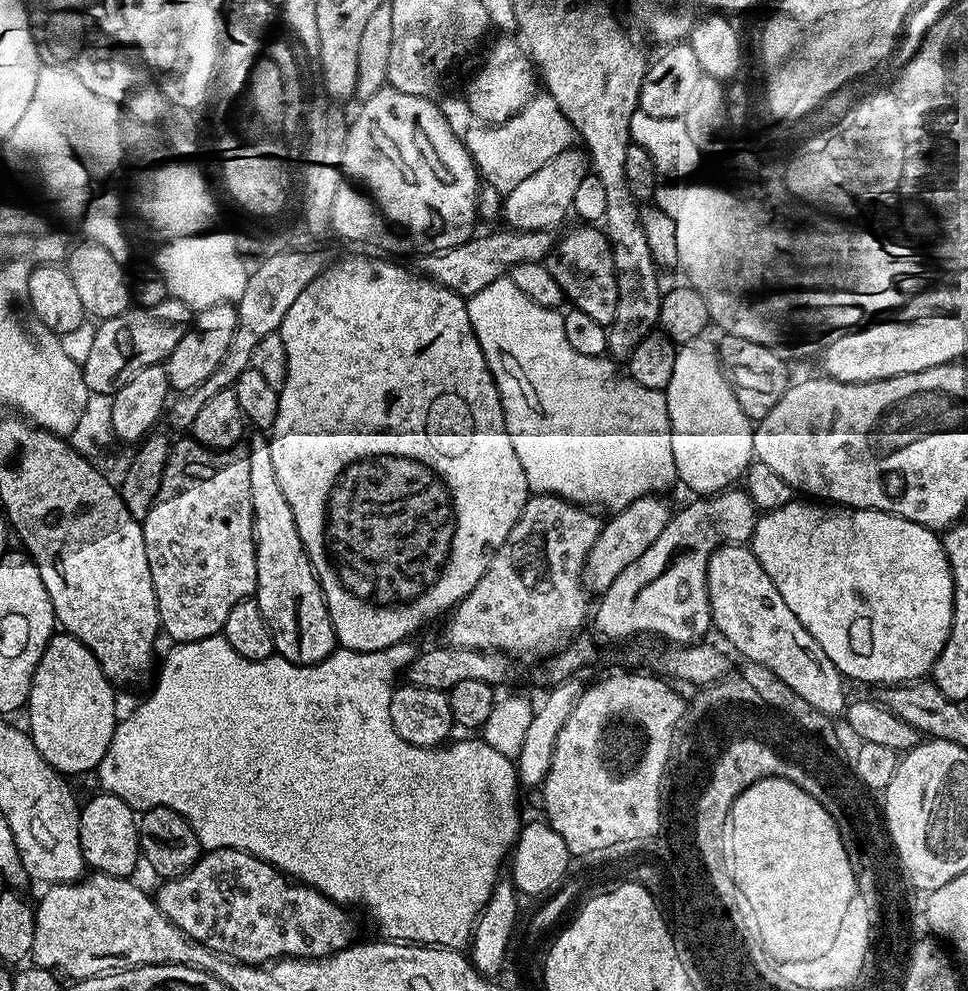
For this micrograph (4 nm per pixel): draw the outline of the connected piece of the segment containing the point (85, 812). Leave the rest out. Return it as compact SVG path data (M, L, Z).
M99 794L80 808L80 849L85 865L92 872L107 876L131 877L136 863L141 863L140 825L137 813L122 798Z

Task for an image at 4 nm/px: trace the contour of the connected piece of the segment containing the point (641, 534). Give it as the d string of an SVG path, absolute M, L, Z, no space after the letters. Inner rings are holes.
M660 494L638 498L630 506L619 509L613 515L616 517L609 524L607 521L601 527L594 546L588 552L588 557L584 559L582 579L589 593L603 594L614 582L614 578L618 578L618 574L622 574L622 570L626 570L630 562L642 558L642 554L646 554L646 550L656 541L658 534L666 530L674 512L673 509L668 509L664 499L665 497Z

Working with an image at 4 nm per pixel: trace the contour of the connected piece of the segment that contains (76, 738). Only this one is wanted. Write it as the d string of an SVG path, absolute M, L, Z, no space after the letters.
M67 634L53 635L34 670L28 695L27 731L34 746L57 772L88 772L99 769L118 723L113 681L102 670L94 654Z

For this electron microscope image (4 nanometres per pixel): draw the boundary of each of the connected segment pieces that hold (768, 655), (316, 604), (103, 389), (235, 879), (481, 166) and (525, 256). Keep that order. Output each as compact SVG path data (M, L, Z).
M726 544L717 548L708 557L706 583L708 585L708 605L712 611L712 628L720 631L744 655L745 661L753 660L774 670L774 674L778 674L778 678L782 678L782 682L786 682L786 686L790 686L790 690L794 690L794 694L802 694L802 698L806 698L806 702L810 702L810 706L822 710L829 718L836 718L839 712L841 715L845 711L845 679L834 666L834 662L830 662L830 658L826 658L822 646L818 646L818 642L814 642L810 630L806 630L802 626L802 622L798 622L798 618L794 618L794 610L790 610L790 606L786 606L782 594L778 594L778 586L774 586L770 574L766 574L766 570L762 570L751 547L744 544Z
M253 433L248 446L250 492L252 506L252 537L255 539L256 591L254 599L274 639L275 653L295 664L320 664L335 652L338 641L329 615L324 592L317 580L309 556L305 552L294 512L278 486L270 456L269 439Z
M171 298L158 302L158 306L142 308L139 306L129 307L128 311L118 314L118 318L101 320L95 326L96 333L92 336L92 341L88 344L88 353L82 359L82 383L89 393L97 392L100 396L111 398L138 370L146 370L146 366L152 366L167 361L168 355L182 342L182 338L187 334L190 321L193 319L193 309L187 308L180 300Z
M219 848L213 852L205 851L201 855L200 860L193 866L190 871L181 876L173 876L165 879L164 884L157 892L154 892L154 901L156 908L160 911L168 923L182 934L186 934L194 942L198 942L202 946L206 946L211 952L216 952L217 955L225 957L237 964L251 964L253 966L267 966L275 961L285 958L295 958L297 960L322 960L326 956L333 956L335 952L343 952L345 948L353 943L352 937L352 920L347 916L345 909L341 907L337 901L331 900L325 896L317 888L311 888L309 884L297 882L295 879L289 878L280 869L272 864L266 863L265 860L260 860L257 856L251 856L248 852L243 852L237 848Z
M547 94L533 95L508 120L501 120L491 126L480 127L484 128L469 130L468 136L466 135L466 147L472 156L472 162L476 165L479 175L481 177L484 175L483 179L494 185L502 194L514 190L514 186L518 186L518 182L530 178L530 174L534 174L534 170L538 170L538 166L550 162L550 158L554 158L554 154L562 154L562 150L566 147L564 115L562 110L558 110L558 102L554 102L554 98Z
M547 228L522 232L519 230L503 230L493 236L473 235L471 240L448 248L444 252L435 253L436 272L435 279L441 281L447 288L452 288L462 297L469 297L477 293L480 288L485 288L490 281L497 279L513 264L524 261L547 261L548 255L554 247L553 233Z

